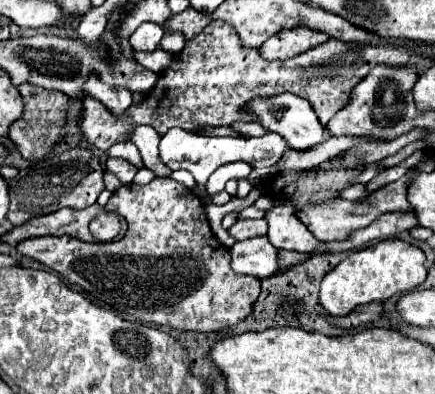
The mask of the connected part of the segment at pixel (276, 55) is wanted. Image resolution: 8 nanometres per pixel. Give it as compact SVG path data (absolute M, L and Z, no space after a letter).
M288 29L270 37L258 51L268 61L284 61L322 45L330 37L326 33L316 33L312 29Z

